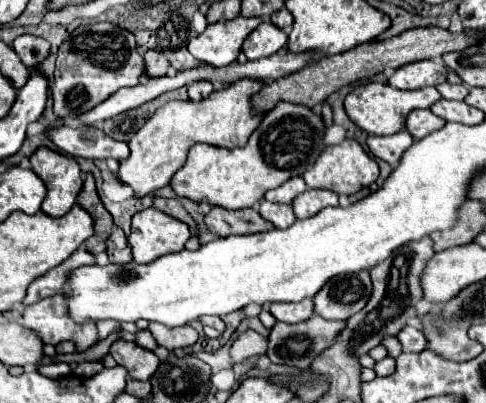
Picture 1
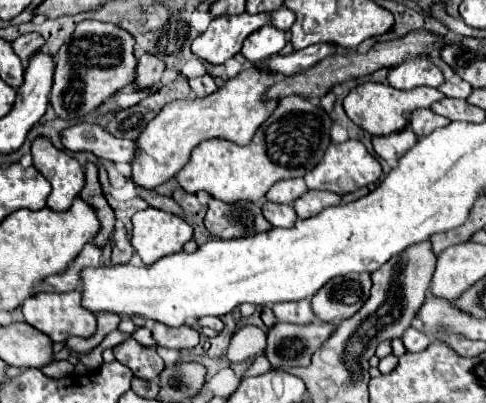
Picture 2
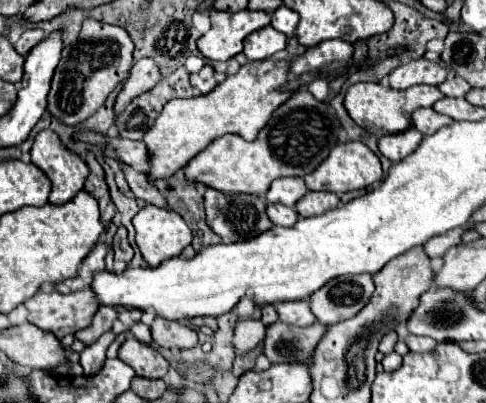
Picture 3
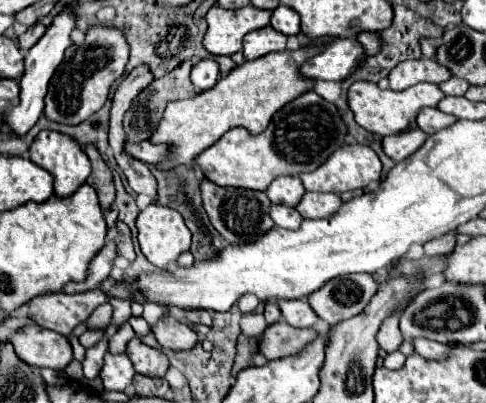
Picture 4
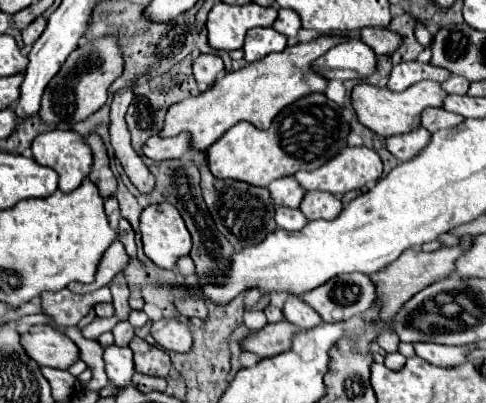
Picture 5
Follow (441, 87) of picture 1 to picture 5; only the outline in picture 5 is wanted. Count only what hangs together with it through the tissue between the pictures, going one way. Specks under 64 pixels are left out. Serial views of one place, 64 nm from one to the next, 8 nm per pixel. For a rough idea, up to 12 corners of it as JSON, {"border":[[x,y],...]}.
{"border":[[462,76],[442,82],[448,94],[466,94],[470,82]]}

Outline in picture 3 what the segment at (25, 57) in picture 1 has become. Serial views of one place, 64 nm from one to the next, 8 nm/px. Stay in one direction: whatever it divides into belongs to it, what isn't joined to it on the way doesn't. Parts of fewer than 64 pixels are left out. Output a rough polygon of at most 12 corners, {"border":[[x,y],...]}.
{"border":[[42,28],[26,30],[14,48],[26,56],[46,38]]}

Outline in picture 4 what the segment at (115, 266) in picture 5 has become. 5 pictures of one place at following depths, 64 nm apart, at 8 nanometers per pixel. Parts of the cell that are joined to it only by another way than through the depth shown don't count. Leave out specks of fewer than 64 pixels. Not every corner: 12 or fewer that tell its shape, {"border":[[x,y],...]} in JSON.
{"border":[[116,225],[107,234],[106,246],[92,260],[88,280],[64,286],[64,292],[86,292],[110,278],[118,258]]}

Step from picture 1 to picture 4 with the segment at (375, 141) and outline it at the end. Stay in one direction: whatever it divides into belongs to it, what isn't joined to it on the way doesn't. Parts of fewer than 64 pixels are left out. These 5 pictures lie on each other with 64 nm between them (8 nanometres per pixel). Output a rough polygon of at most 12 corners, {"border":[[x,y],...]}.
{"border":[[420,128],[386,136],[384,152],[402,162],[412,156],[428,134]]}

